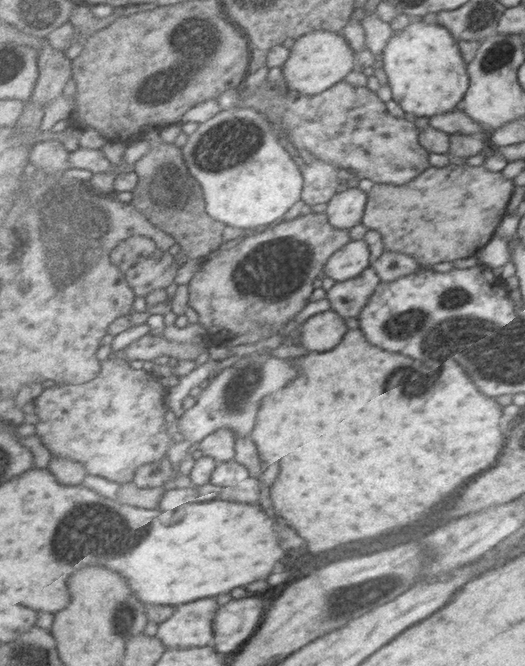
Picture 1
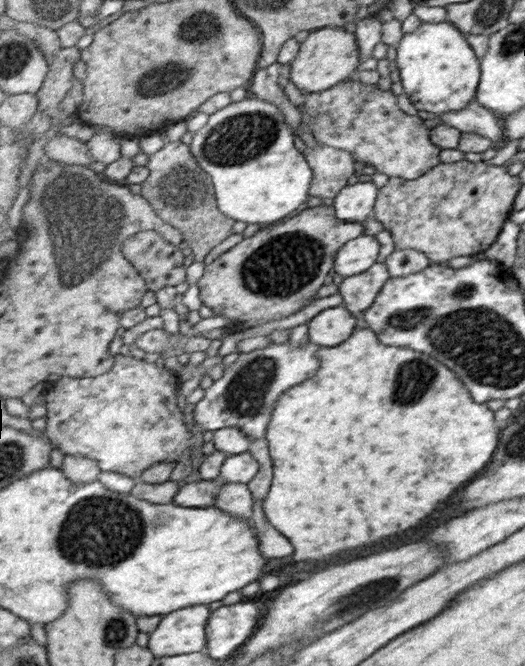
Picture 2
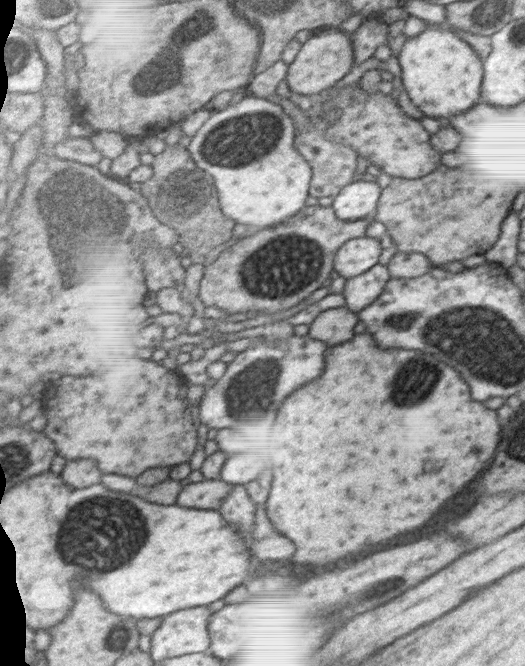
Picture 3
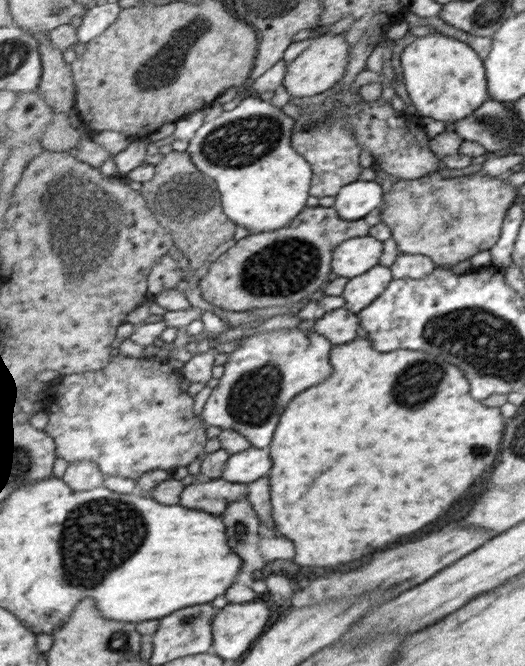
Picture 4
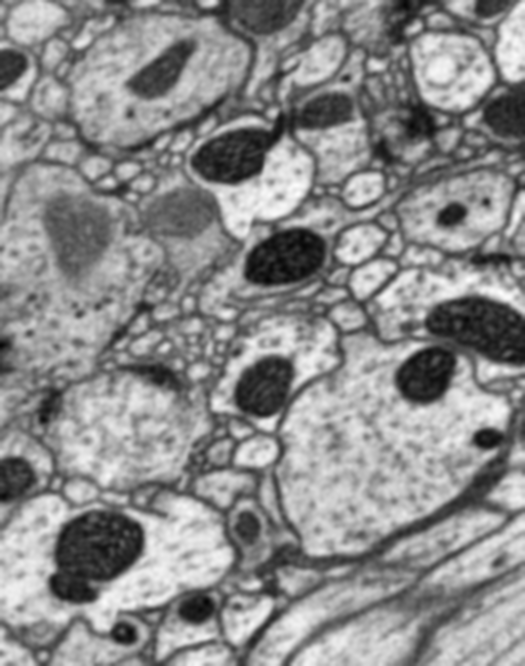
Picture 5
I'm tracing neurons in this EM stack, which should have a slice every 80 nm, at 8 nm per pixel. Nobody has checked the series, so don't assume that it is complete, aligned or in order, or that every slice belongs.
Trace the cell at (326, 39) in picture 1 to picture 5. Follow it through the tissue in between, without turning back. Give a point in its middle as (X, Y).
(319, 61)

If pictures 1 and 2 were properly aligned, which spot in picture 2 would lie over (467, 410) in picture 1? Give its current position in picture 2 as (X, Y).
(457, 416)

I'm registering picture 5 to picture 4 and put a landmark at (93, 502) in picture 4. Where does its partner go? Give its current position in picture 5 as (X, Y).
(88, 514)

